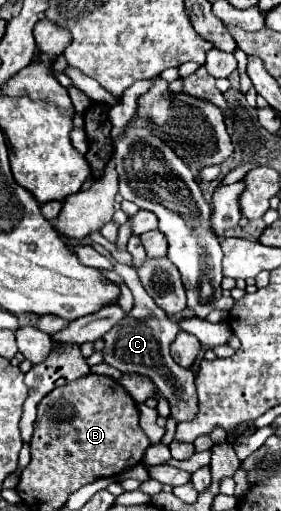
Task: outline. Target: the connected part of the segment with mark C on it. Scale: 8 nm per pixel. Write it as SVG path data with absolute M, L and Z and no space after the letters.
M110 258L110 260L114 262L114 272L118 272L118 274L124 278L124 284L132 290L132 294L134 294L134 308L126 314L126 318L122 320L122 324L114 326L108 334L104 334L104 342L106 342L106 346L104 346L104 350L102 350L104 362L110 364L110 366L114 366L114 368L118 368L120 372L130 372L130 374L148 376L148 378L156 384L158 392L168 400L168 404L170 404L170 418L174 418L176 422L188 422L190 418L196 418L196 414L198 414L198 396L196 396L192 372L190 372L188 368L180 368L180 366L172 360L172 356L170 356L170 344L172 344L172 340L174 340L176 334L178 334L176 322L174 322L162 308L158 308L156 302L146 294L146 290L144 290L142 284L138 282L138 274L136 274L134 268L124 266L124 264L118 264L114 258Z

